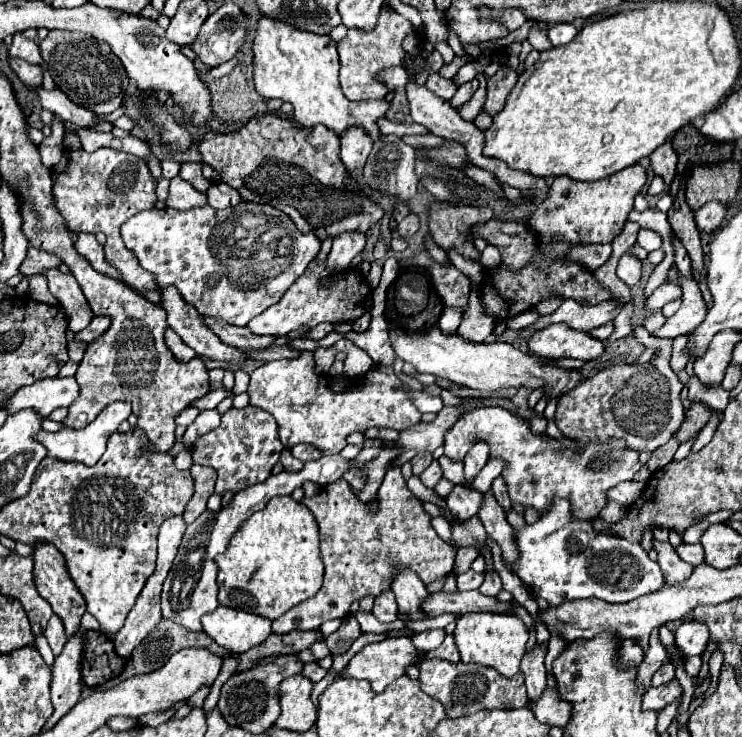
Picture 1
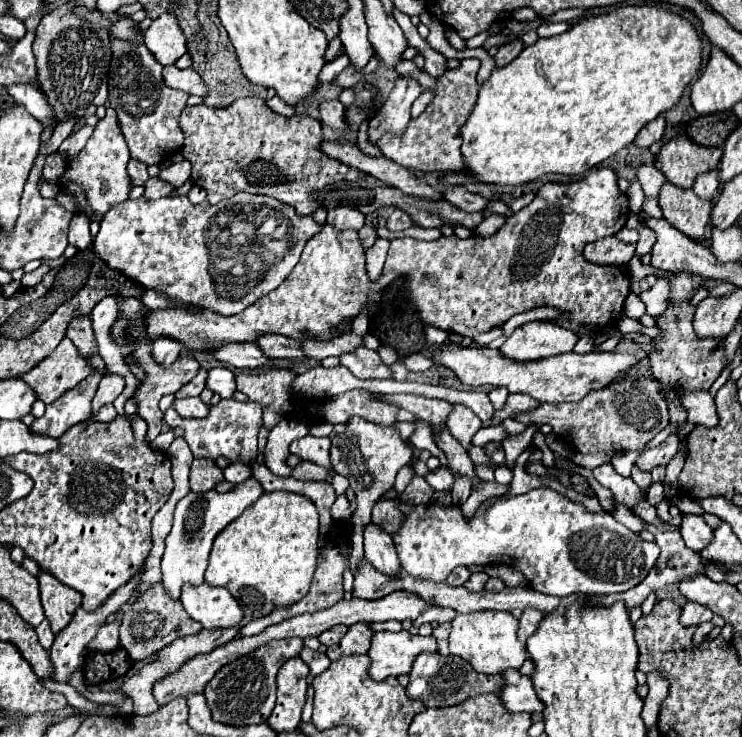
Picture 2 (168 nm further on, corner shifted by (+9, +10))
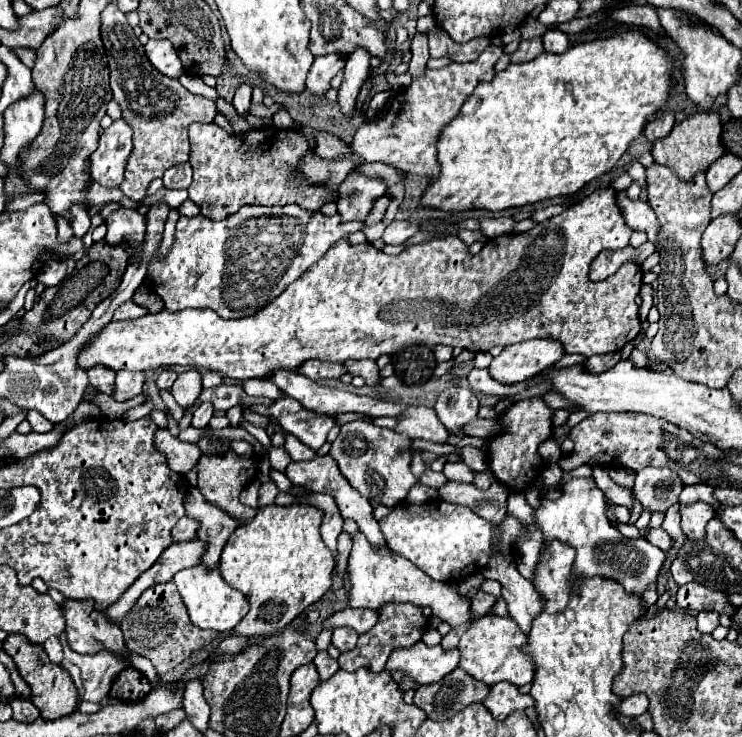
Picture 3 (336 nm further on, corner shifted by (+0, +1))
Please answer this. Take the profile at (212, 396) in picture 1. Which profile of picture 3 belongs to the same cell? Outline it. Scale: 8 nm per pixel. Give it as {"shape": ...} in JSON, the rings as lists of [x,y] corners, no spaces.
{"shape":[[[127,301],[125,305],[121,305],[119,309],[117,309],[117,313],[113,315],[113,319],[115,321],[123,321],[123,319],[137,319],[137,317],[143,317],[143,315],[147,315],[149,311],[145,309],[145,307],[141,307],[141,305],[137,305],[137,303],[133,303],[133,301]]]}

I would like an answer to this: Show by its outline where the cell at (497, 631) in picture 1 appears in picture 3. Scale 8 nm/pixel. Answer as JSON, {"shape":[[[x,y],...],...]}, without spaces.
{"shape":[[[485,615],[479,621],[473,621],[471,627],[461,635],[459,649],[461,649],[461,669],[465,669],[477,681],[485,685],[493,685],[499,681],[509,681],[515,687],[523,687],[533,681],[535,665],[527,653],[521,651],[525,645],[525,633],[511,617],[493,617]]]}

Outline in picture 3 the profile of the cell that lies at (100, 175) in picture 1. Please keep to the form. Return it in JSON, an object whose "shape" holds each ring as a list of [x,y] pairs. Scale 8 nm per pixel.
{"shape":[[[123,119],[113,121],[99,137],[99,147],[91,155],[91,177],[103,187],[119,187],[125,161],[131,151],[131,129]]]}

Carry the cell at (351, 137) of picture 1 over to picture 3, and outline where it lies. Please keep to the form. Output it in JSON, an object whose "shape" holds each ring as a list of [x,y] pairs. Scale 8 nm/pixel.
{"shape":[[[323,55],[323,57],[315,57],[313,59],[313,69],[309,67],[307,73],[307,87],[311,93],[317,95],[325,95],[325,91],[329,89],[331,77],[341,71],[345,67],[345,59],[339,55]]]}

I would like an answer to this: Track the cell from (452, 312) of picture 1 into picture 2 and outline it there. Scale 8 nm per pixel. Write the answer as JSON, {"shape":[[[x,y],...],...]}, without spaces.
{"shape":[[[426,326],[426,342],[429,344],[440,344],[446,342],[448,334],[436,326]]]}

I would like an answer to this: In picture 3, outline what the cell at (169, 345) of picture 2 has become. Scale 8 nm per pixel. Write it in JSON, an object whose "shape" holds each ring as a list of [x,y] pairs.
{"shape":[[[163,369],[157,377],[157,389],[171,389],[173,381],[177,379],[177,373],[171,369]]]}

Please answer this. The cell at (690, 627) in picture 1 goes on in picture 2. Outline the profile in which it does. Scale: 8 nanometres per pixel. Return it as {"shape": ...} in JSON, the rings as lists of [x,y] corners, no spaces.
{"shape":[[[686,602],[686,606],[682,608],[682,616],[680,616],[680,624],[682,626],[698,626],[702,622],[710,622],[712,620],[712,612],[696,602]]]}

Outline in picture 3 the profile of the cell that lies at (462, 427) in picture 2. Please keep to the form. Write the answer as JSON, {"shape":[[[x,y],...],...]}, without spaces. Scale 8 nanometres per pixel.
{"shape":[[[447,387],[435,405],[435,413],[441,419],[441,423],[451,431],[459,433],[461,425],[465,425],[471,419],[477,419],[479,401],[475,393],[467,387]]]}

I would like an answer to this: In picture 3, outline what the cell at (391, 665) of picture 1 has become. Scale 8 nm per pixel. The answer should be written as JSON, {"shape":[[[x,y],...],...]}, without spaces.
{"shape":[[[417,641],[411,649],[395,649],[387,661],[387,671],[403,669],[411,673],[419,685],[429,685],[449,675],[459,661],[459,649],[445,651],[441,645],[427,647],[423,641]]]}

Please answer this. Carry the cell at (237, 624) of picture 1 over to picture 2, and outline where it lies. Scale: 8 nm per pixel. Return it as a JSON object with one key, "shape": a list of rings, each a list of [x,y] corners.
{"shape":[[[206,582],[184,588],[180,602],[188,616],[204,628],[236,628],[242,624],[242,610],[226,588],[212,588]]]}

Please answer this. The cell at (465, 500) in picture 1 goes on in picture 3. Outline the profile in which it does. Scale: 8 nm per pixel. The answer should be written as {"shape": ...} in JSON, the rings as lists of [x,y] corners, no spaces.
{"shape":[[[427,469],[427,471],[419,477],[419,483],[429,485],[429,487],[435,487],[435,489],[439,489],[445,481],[447,481],[447,477],[445,477],[443,473],[435,473],[435,471],[431,471],[431,469]]]}

